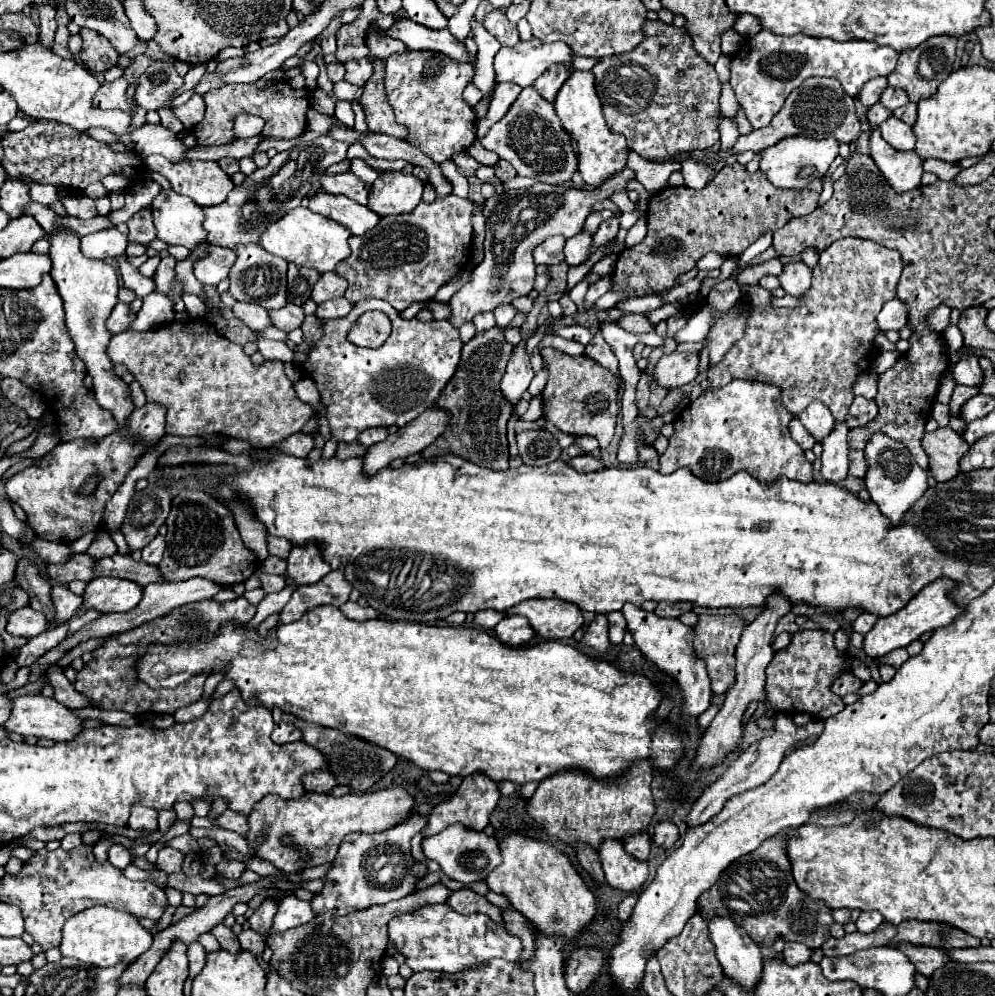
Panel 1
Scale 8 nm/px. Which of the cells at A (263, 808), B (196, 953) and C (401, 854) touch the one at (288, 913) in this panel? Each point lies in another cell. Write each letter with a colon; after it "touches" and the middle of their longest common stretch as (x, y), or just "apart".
A: apart
B: apart
C: touches (312, 909)

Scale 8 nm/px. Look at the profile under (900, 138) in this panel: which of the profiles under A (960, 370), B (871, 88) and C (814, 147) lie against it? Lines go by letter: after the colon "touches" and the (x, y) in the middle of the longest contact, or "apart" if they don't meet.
A: apart
B: apart
C: apart

